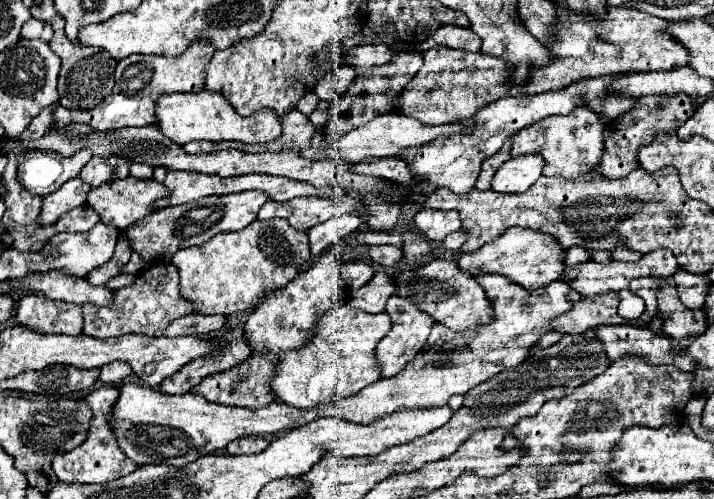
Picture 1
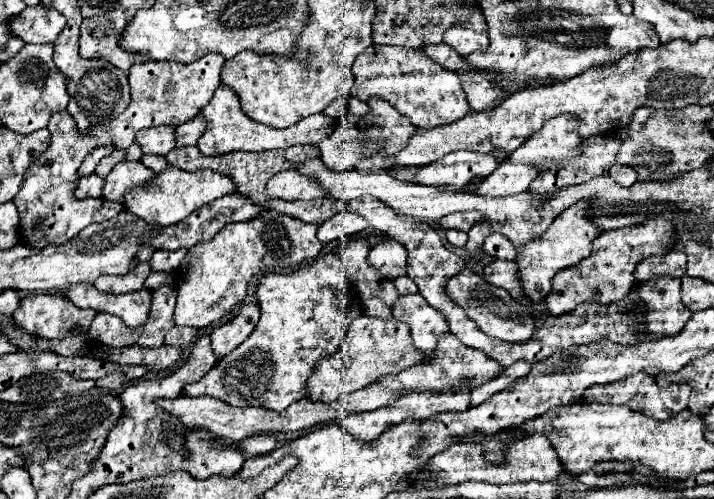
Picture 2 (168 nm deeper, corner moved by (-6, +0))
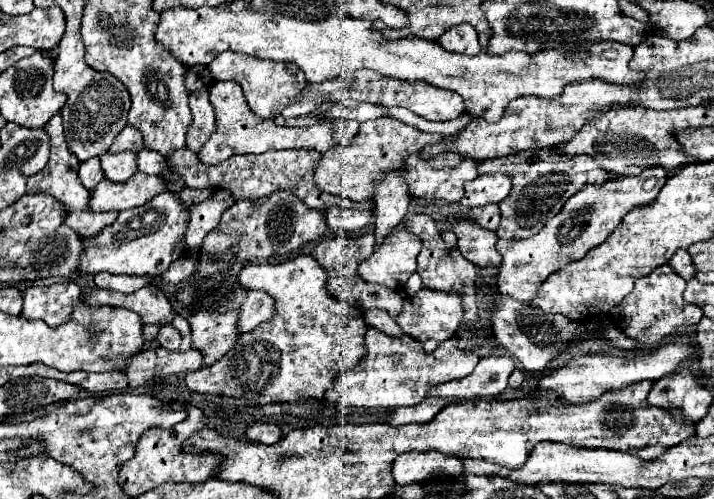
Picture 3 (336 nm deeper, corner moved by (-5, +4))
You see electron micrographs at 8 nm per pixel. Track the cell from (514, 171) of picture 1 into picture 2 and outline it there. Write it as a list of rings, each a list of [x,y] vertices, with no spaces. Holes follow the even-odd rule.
[[[510,161],[498,165],[498,169],[484,177],[484,181],[474,189],[474,193],[484,197],[508,197],[528,191],[530,183],[538,179],[540,171],[528,165],[514,165]]]

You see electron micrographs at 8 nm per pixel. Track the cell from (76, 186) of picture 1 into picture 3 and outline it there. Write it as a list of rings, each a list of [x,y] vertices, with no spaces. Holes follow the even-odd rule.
[[[91,157],[83,163],[79,163],[79,179],[83,183],[83,187],[87,191],[95,189],[97,183],[103,179],[103,169],[101,169],[101,163],[99,163],[99,157]]]

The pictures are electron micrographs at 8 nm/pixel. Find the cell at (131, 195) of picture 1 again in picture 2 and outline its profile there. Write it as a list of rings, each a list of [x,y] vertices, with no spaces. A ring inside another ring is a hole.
[[[124,161],[124,163],[118,163],[110,171],[106,185],[104,185],[104,191],[102,191],[102,197],[110,199],[110,201],[118,201],[120,205],[124,205],[124,195],[130,189],[146,187],[152,181],[156,181],[156,173],[152,173],[140,161]]]

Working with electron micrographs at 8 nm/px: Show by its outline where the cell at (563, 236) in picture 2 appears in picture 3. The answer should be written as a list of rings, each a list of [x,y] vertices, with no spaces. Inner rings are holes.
[[[657,165],[645,169],[637,177],[611,177],[601,185],[583,187],[565,203],[563,211],[555,215],[555,219],[547,221],[547,225],[533,239],[499,241],[497,251],[503,257],[501,273],[497,277],[499,293],[529,303],[551,273],[559,271],[571,261],[583,259],[589,249],[603,243],[633,207],[643,207],[651,203],[665,185],[667,177],[669,171]]]

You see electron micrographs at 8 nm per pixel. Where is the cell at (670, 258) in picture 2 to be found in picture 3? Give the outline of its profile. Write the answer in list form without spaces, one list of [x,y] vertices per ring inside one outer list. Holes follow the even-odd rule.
[[[685,249],[685,251],[677,251],[673,257],[671,257],[671,263],[669,263],[673,269],[675,269],[675,273],[677,275],[681,275],[685,281],[689,281],[689,279],[693,279],[695,275],[697,275],[697,269],[695,269],[695,265],[693,265],[693,259],[691,259],[691,255],[689,255],[689,251]]]

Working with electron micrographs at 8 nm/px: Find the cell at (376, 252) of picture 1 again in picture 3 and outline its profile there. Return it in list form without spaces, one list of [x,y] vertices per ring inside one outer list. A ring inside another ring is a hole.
[[[395,231],[383,241],[383,247],[367,257],[357,275],[367,283],[381,283],[393,291],[401,291],[409,275],[417,269],[417,255],[421,251],[421,239],[409,231]]]

